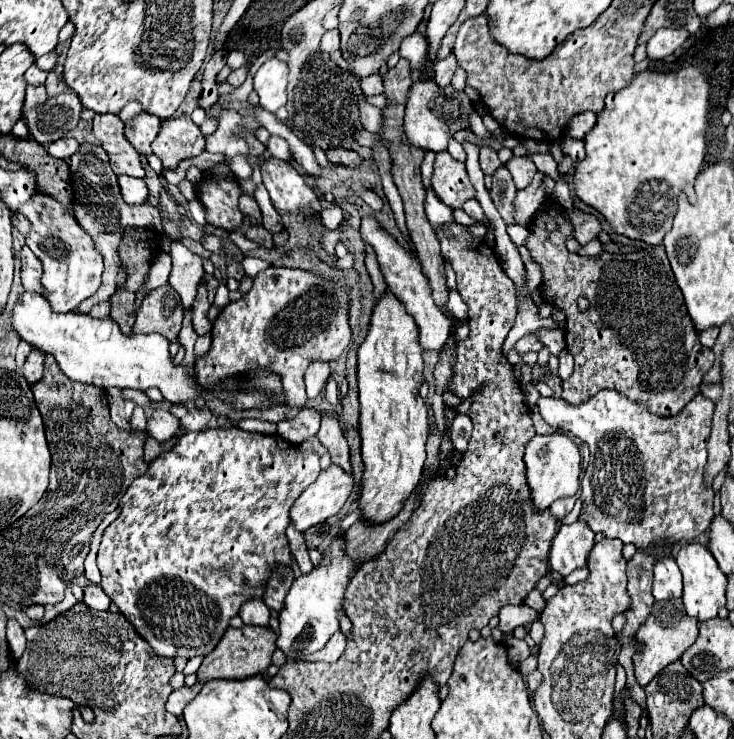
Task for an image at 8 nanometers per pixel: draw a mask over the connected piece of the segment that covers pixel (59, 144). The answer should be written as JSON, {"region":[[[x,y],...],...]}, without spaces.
{"region":[[[60,138],[60,140],[52,142],[52,144],[48,144],[46,150],[48,150],[50,156],[66,160],[66,158],[70,158],[78,150],[78,142],[74,138]]]}

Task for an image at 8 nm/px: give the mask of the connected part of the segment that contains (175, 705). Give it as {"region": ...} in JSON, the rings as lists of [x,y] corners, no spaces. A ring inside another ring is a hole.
{"region":[[[196,682],[194,686],[184,686],[184,688],[180,688],[180,690],[174,690],[170,696],[168,696],[168,702],[166,702],[166,710],[170,712],[170,714],[174,714],[174,716],[182,716],[182,710],[184,710],[184,706],[200,692],[200,688],[202,688],[204,682]]]}

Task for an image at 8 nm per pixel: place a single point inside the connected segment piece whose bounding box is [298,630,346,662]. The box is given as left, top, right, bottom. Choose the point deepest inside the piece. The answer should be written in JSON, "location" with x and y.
{"location":[333,650]}

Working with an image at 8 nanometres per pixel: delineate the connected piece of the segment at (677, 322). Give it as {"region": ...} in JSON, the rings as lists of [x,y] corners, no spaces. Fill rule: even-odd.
{"region":[[[548,198],[536,212],[526,242],[532,258],[542,268],[542,298],[566,312],[566,350],[574,356],[574,372],[568,380],[564,380],[562,398],[570,404],[582,404],[596,392],[612,388],[644,404],[652,414],[678,414],[698,394],[702,376],[710,370],[710,364],[714,364],[714,352],[710,348],[704,348],[698,340],[698,332],[694,330],[694,324],[686,312],[682,292],[676,286],[664,248],[650,246],[638,254],[600,254],[586,258],[566,250],[564,242],[570,232],[572,224],[562,216],[560,206],[552,198]],[[580,296],[586,296],[590,300],[588,312],[580,312],[576,308],[576,300]]]}

